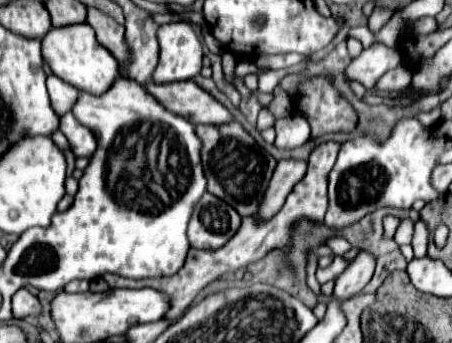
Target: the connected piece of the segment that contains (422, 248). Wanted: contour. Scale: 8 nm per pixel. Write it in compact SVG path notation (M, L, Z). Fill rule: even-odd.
M419 219L414 226L413 234L413 251L414 256L417 258L425 257L427 255L429 239L429 229L427 229L427 223L423 219Z

